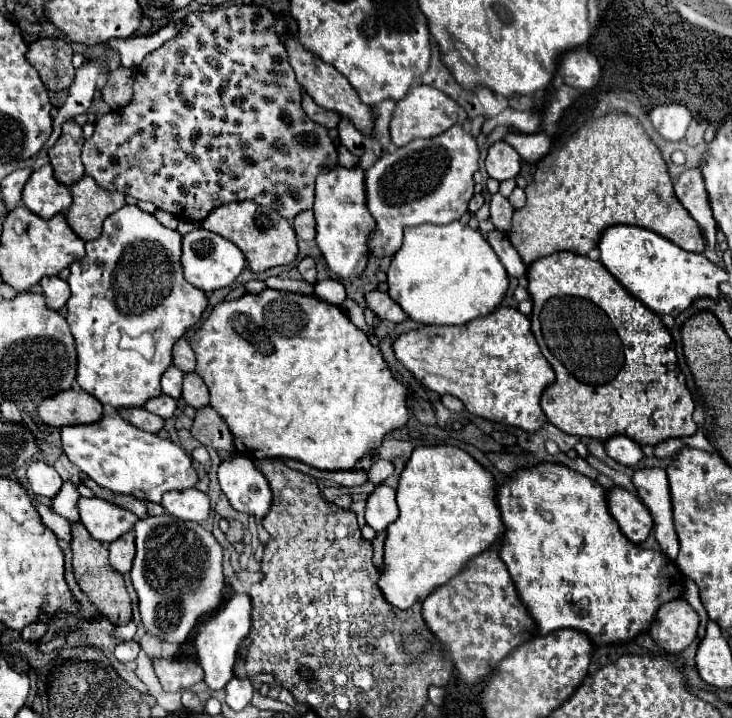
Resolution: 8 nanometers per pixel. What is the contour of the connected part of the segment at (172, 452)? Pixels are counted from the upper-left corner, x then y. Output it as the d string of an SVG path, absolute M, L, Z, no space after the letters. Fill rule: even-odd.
M107 411L101 421L93 425L63 427L61 441L69 461L85 471L97 485L115 493L133 495L141 501L147 499L161 503L161 495L165 491L189 489L199 481L191 457L179 445L155 433L141 431L139 427L123 421L117 411Z

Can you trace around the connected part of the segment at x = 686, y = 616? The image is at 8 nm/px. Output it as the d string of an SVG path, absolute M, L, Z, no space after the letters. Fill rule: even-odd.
M685 599L665 603L657 617L649 635L661 649L667 651L669 647L671 653L681 653L693 643L699 629L699 615Z

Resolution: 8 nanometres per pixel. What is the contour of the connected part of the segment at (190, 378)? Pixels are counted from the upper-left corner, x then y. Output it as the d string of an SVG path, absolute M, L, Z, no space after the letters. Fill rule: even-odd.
M187 373L185 375L183 399L187 401L187 405L191 405L195 409L201 409L201 407L209 405L209 389L197 373Z

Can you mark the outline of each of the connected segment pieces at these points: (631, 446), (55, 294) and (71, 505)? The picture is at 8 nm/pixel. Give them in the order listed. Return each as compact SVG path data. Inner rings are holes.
M615 435L615 437L609 437L605 443L603 443L607 455L611 459L615 459L617 463L621 465L637 465L641 459L643 459L643 451L641 447L625 437L625 435Z
M43 277L41 289L45 295L47 307L53 311L59 311L69 299L69 285L67 285L67 281L63 281L59 277Z
M65 481L61 491L55 495L51 507L55 513L63 515L67 521L79 521L79 511L77 511L77 501L79 501L79 491L71 481Z

